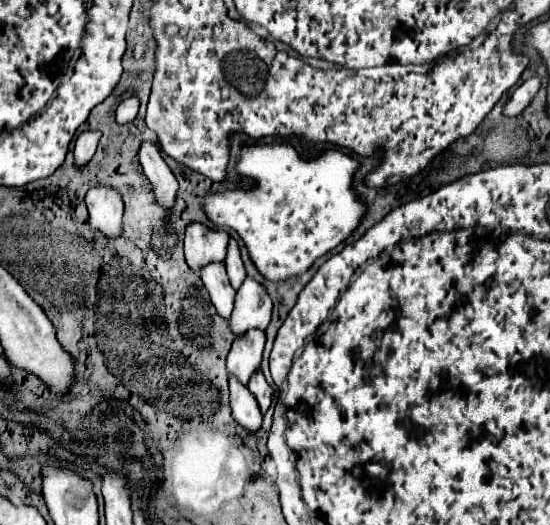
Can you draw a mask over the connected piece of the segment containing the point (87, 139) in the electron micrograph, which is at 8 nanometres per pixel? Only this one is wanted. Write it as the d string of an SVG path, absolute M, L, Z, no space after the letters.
M85 131L85 133L81 133L81 135L77 137L77 141L75 141L75 151L73 151L73 155L75 155L73 159L75 159L75 165L77 165L77 167L89 163L89 159L93 157L93 153L95 153L95 149L97 149L99 137L101 137L101 133L89 133L89 131Z

